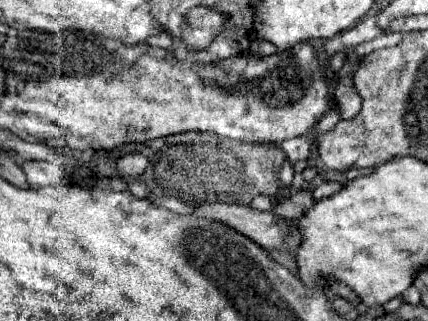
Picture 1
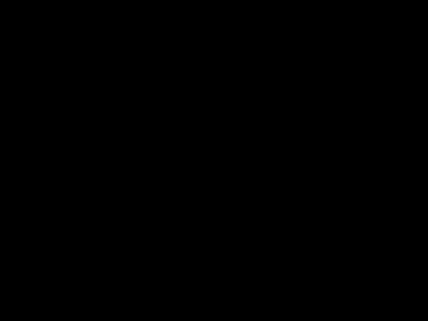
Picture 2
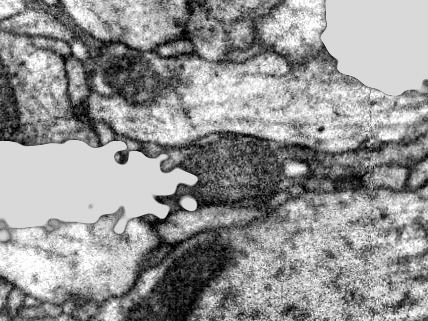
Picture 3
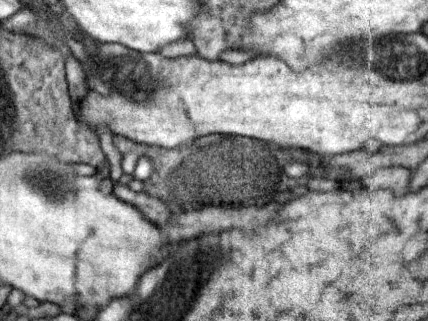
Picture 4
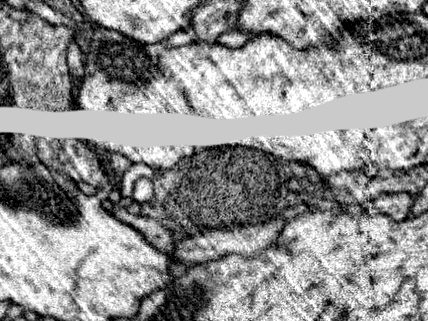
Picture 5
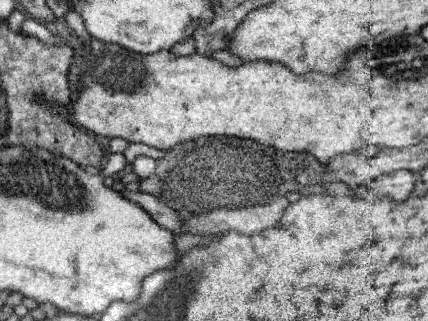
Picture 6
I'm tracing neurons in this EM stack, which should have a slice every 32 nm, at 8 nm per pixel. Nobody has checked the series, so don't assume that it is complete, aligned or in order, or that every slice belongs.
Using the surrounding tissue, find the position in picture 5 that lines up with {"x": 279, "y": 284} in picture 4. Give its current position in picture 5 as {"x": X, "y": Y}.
{"x": 278, "y": 310}

